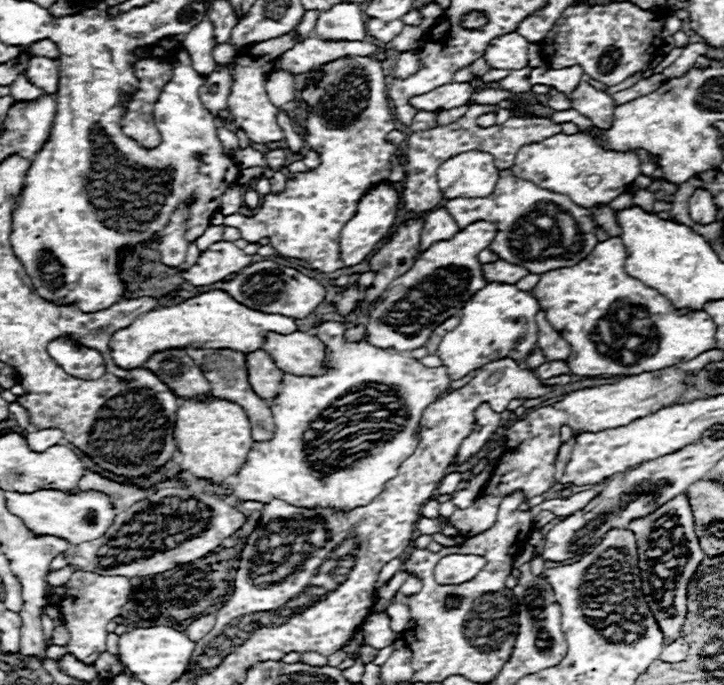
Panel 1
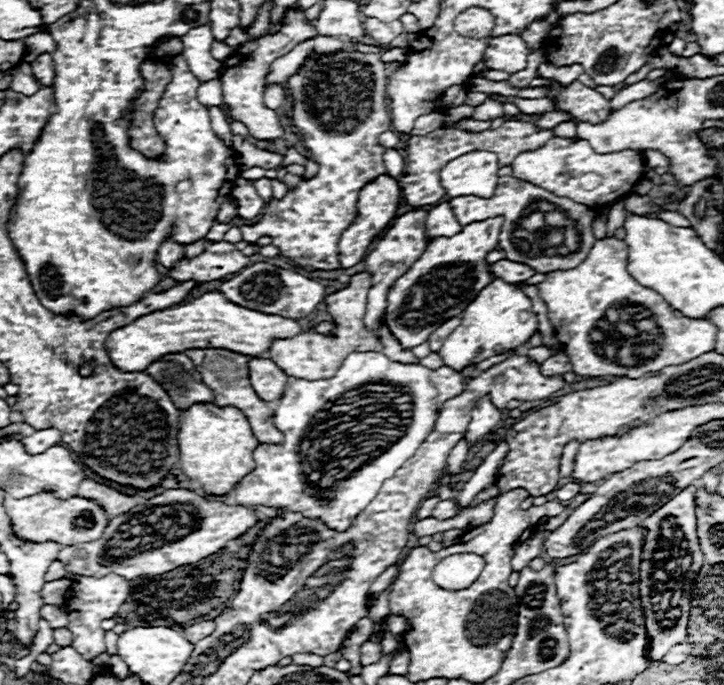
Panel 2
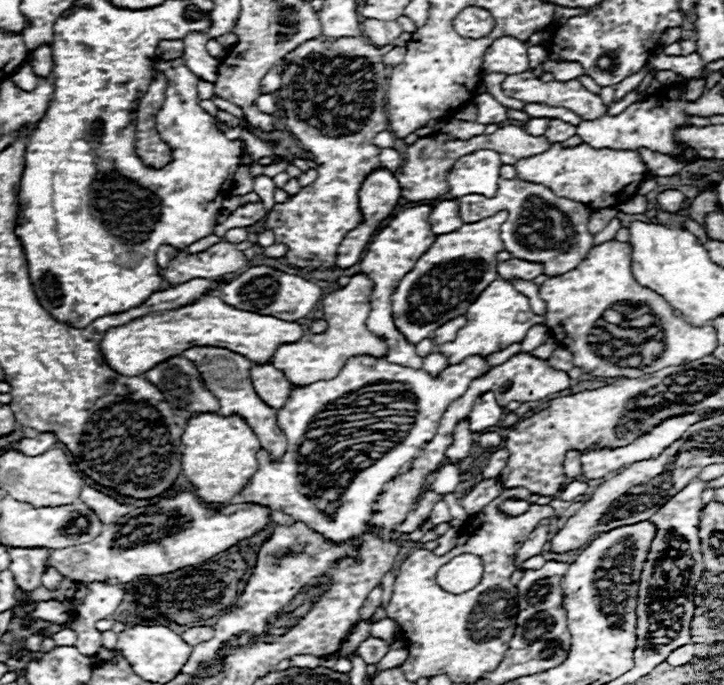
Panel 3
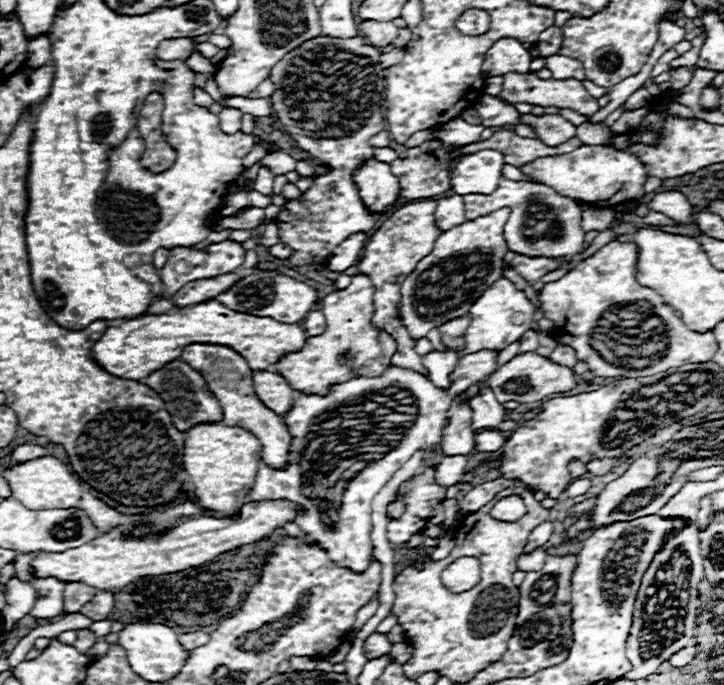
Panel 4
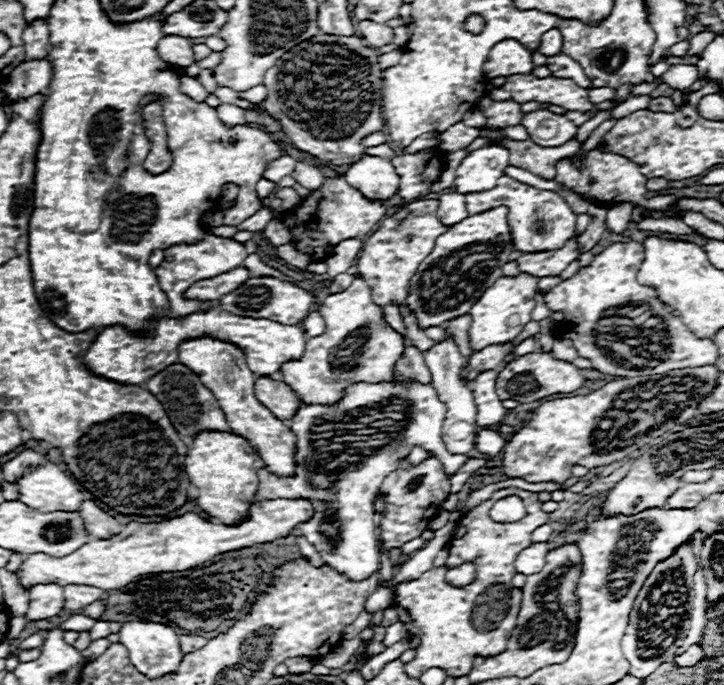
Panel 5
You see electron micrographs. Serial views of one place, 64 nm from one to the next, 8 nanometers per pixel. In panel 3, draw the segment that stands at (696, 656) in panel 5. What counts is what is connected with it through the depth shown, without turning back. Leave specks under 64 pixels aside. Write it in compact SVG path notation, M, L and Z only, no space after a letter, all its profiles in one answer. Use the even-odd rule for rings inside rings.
M688 644L688 646L682 646L680 650L674 650L674 654L670 654L670 658L666 658L666 662L672 664L672 666L684 666L684 664L688 664L694 656L696 656L694 644Z

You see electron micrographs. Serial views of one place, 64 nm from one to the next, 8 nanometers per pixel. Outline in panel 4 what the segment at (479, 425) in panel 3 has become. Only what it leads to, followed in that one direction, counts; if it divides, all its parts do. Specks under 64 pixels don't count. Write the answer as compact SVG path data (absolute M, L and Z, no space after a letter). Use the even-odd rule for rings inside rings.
M484 386L476 396L472 396L470 406L474 410L474 430L488 428L488 424L500 424L506 416L504 406L496 400L494 392Z

